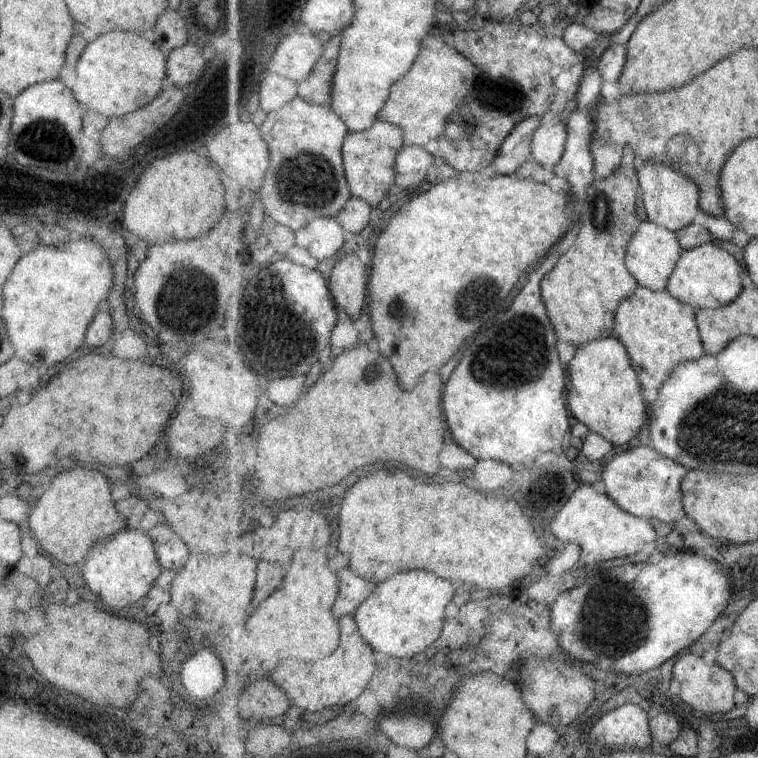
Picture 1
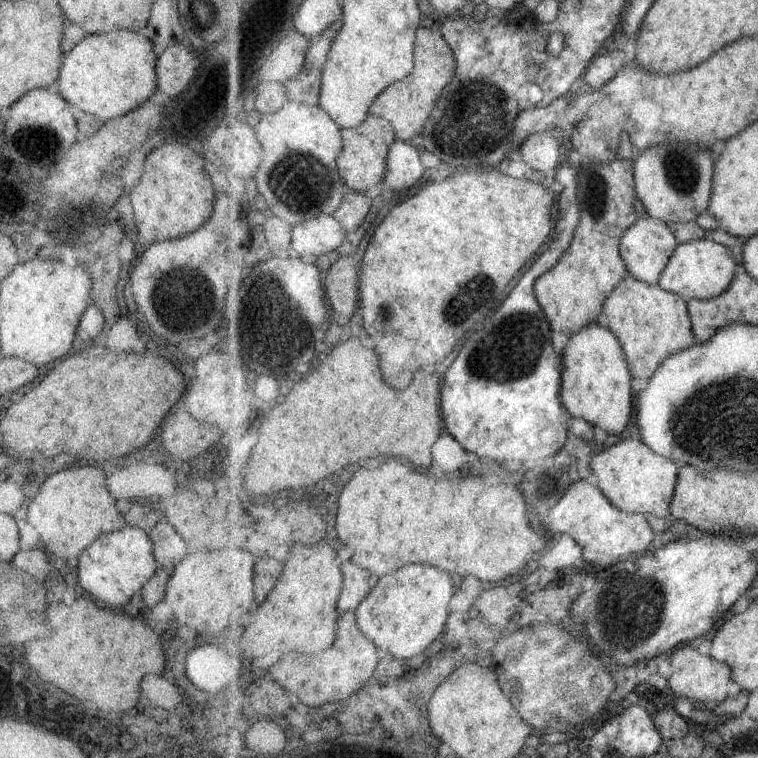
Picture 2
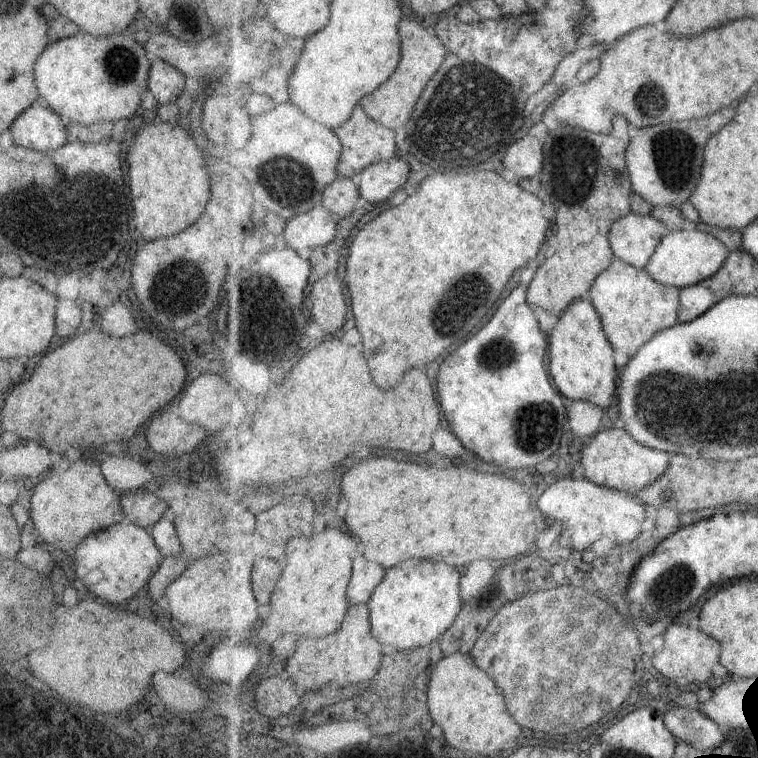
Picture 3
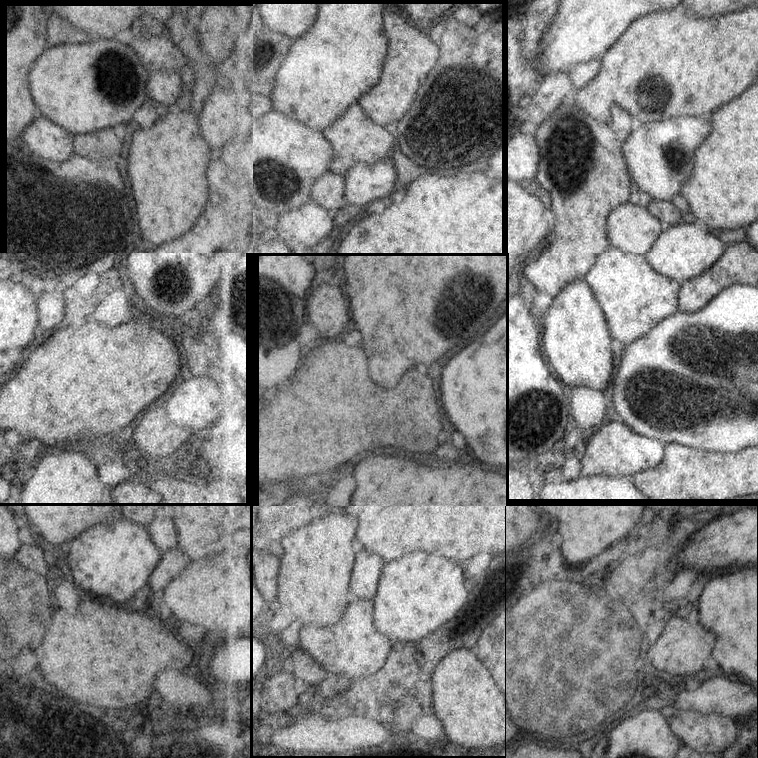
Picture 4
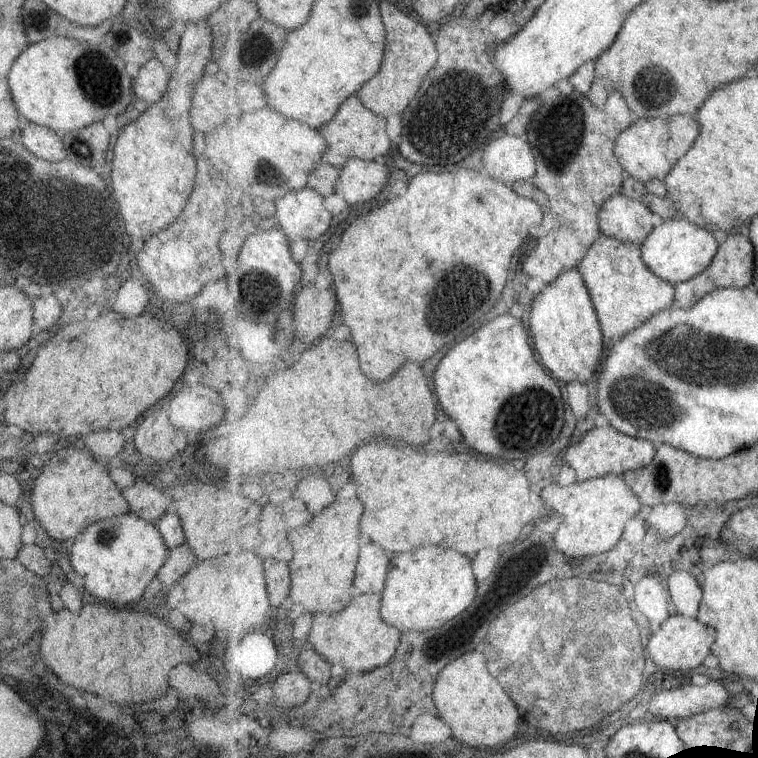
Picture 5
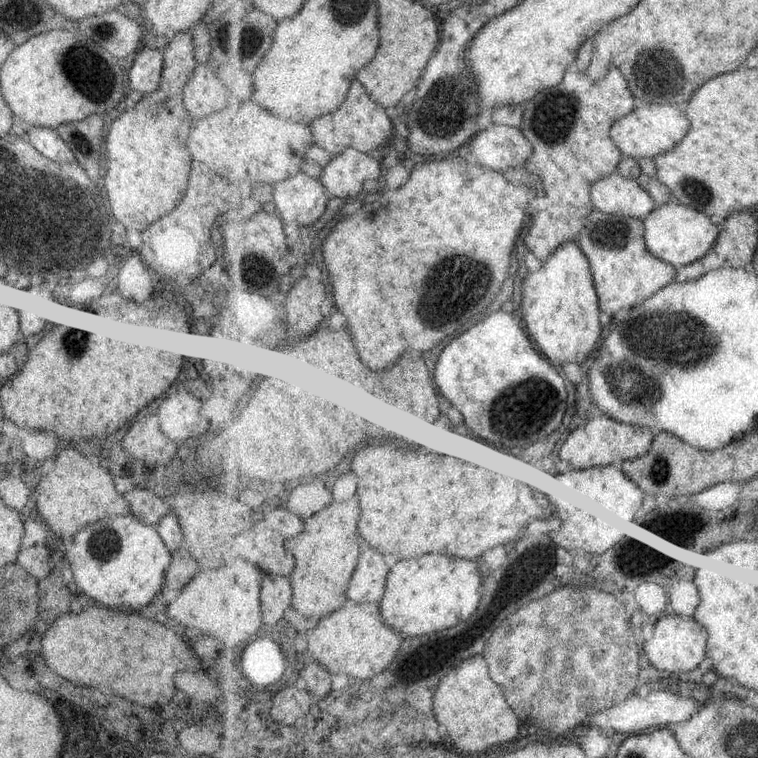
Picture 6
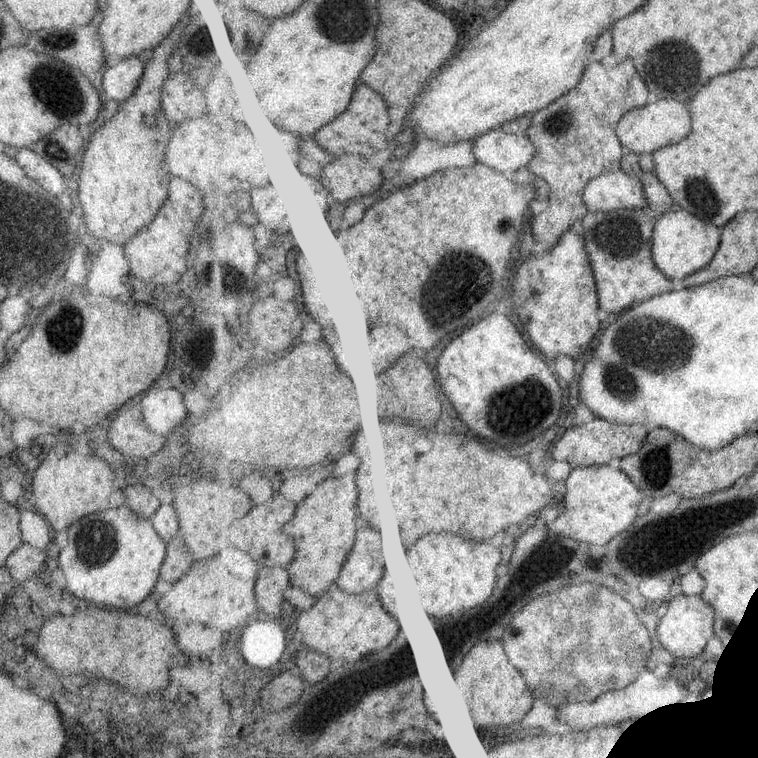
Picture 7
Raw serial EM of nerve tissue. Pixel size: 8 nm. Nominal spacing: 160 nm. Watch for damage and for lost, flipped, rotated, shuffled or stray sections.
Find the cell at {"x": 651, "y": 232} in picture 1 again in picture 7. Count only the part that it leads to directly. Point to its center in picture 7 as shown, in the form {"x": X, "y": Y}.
{"x": 614, "y": 191}

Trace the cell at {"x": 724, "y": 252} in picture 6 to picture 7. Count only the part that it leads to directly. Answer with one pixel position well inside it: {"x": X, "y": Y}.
{"x": 745, "y": 239}

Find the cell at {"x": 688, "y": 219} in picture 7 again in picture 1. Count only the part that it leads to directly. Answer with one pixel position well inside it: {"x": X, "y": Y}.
{"x": 708, "y": 277}

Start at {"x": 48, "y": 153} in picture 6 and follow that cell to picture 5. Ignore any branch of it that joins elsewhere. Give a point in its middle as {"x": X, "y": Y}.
{"x": 42, "y": 142}

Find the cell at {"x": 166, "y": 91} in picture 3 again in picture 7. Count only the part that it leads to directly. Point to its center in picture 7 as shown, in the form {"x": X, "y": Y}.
{"x": 119, "y": 82}

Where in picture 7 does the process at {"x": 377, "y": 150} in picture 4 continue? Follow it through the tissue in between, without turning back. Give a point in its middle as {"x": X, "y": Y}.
{"x": 364, "y": 130}

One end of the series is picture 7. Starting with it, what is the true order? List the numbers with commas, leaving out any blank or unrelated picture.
7, 6, 5, 4, 3, 2, 1

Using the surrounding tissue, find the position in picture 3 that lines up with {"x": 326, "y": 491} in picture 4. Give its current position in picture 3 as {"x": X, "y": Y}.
{"x": 320, "y": 488}

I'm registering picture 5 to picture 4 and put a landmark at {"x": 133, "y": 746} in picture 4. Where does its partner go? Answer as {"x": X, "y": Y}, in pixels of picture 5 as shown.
{"x": 136, "y": 746}

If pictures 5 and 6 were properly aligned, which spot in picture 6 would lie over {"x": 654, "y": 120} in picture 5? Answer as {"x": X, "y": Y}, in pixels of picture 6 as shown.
{"x": 657, "y": 111}

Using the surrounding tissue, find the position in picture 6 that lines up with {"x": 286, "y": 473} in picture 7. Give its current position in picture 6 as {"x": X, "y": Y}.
{"x": 288, "y": 484}

